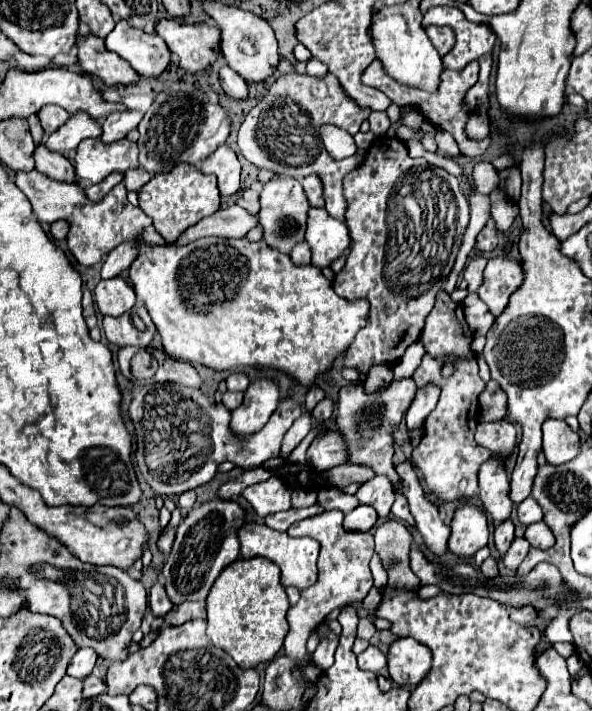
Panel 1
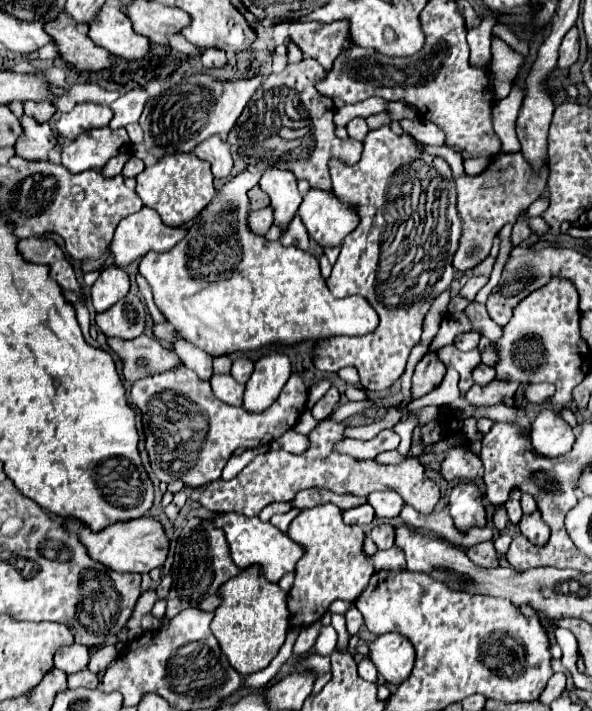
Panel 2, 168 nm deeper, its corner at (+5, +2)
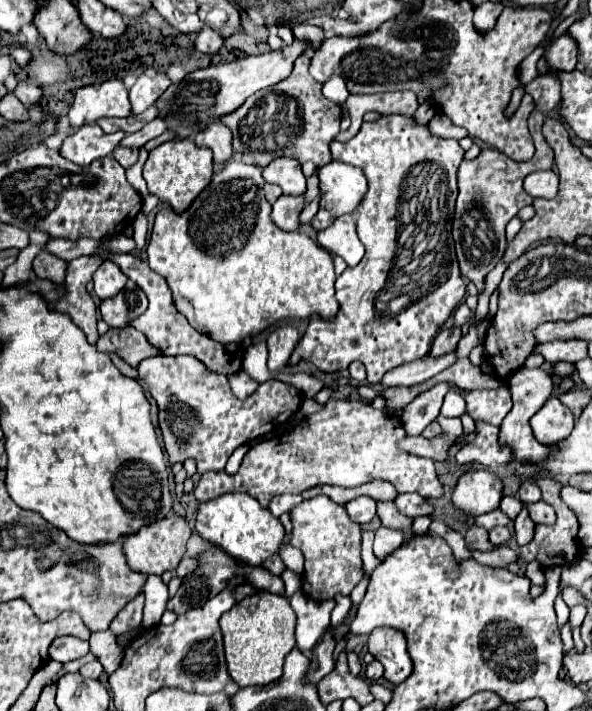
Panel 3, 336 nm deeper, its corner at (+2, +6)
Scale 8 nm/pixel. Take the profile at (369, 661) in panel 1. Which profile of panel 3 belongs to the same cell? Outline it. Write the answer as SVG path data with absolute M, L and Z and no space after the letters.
M373 660L373 662L369 662L369 664L365 666L365 678L367 678L369 682L377 682L381 676L383 676L383 666L381 666L377 660Z

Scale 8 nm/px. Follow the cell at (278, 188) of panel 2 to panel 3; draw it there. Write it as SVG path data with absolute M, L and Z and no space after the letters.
M277 158L267 168L263 168L263 178L269 184L277 184L287 196L305 194L305 176L301 164L295 158Z

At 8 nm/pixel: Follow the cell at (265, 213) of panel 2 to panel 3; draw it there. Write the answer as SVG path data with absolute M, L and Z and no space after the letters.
M279 196L271 210L271 220L285 232L299 228L299 214L303 210L303 196Z

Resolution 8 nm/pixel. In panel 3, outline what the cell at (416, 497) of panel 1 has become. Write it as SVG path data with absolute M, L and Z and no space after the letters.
M331 398L323 412L307 416L293 432L251 446L235 476L229 476L227 472L203 474L193 494L199 502L209 502L229 492L241 492L253 496L267 508L273 496L301 494L303 490L321 484L355 488L371 480L387 480L397 492L417 492L427 500L441 498L443 486L435 474L433 460L399 452L397 440L403 436L405 430L399 418L387 416L365 402Z

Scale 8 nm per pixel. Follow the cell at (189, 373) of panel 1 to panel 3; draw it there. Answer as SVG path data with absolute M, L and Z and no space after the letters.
M133 326L109 328L103 336L99 336L95 346L97 346L99 352L115 352L115 354L119 354L133 368L137 368L143 358L161 354L161 350L151 346L149 340L143 336L143 332L135 330Z

